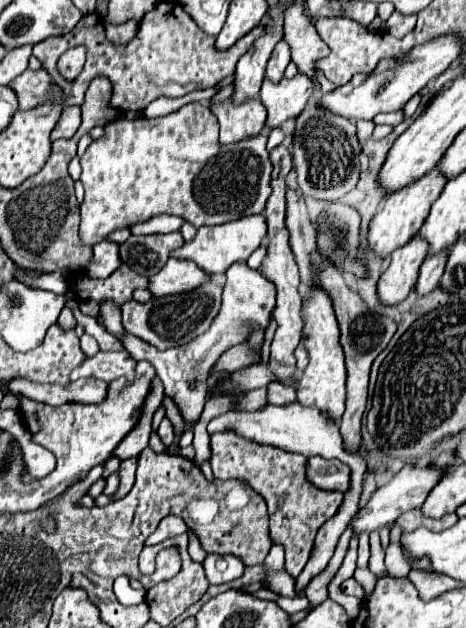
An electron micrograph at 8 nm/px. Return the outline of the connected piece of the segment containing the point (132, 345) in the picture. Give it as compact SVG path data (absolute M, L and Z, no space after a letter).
M234 263L230 269L226 269L226 285L222 293L222 309L218 317L214 317L210 329L196 337L194 341L180 345L180 347L170 347L166 351L158 351L146 341L126 335L122 339L124 349L136 359L136 361L150 361L156 369L156 375L164 383L164 393L178 405L180 415L188 423L196 423L202 409L204 409L204 397L206 397L206 377L208 369L214 365L214 361L224 353L228 347L238 345L244 341L248 335L248 327L266 327L268 319L274 311L276 303L276 289L274 283L268 281L260 269L250 269L246 263Z

